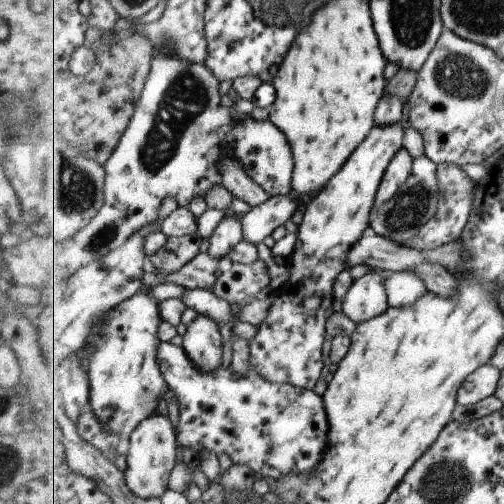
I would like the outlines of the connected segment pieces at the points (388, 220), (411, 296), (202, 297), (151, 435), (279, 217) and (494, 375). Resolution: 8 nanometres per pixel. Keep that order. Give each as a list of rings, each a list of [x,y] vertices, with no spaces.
[[[427,155],[416,158],[409,180],[400,187],[397,196],[391,198],[382,208],[374,210],[371,215],[370,231],[401,244],[417,238],[421,228],[437,214],[439,202],[441,202],[437,172],[439,172],[439,166]]]
[[[412,269],[386,272],[384,277],[391,308],[401,310],[403,306],[413,306],[419,302],[419,298],[423,298],[429,292],[425,280]]]
[[[185,289],[183,302],[194,309],[197,314],[213,317],[219,324],[228,324],[230,326],[236,321],[231,310],[231,303],[225,299],[219,298],[214,291],[207,289]]]
[[[155,414],[139,424],[139,428],[129,438],[129,450],[125,476],[129,488],[133,494],[141,498],[161,498],[169,490],[169,480],[177,464],[177,452],[179,452],[178,436],[173,422],[169,416]]]
[[[294,191],[287,196],[269,197],[265,204],[256,206],[241,216],[245,241],[253,244],[270,242],[271,234],[279,226],[284,226],[285,222],[295,214],[297,208],[302,210],[302,204]]]
[[[489,364],[475,370],[459,390],[458,404],[468,407],[474,406],[481,400],[493,395],[499,386],[501,372],[502,370],[495,368],[495,366],[489,366]]]

